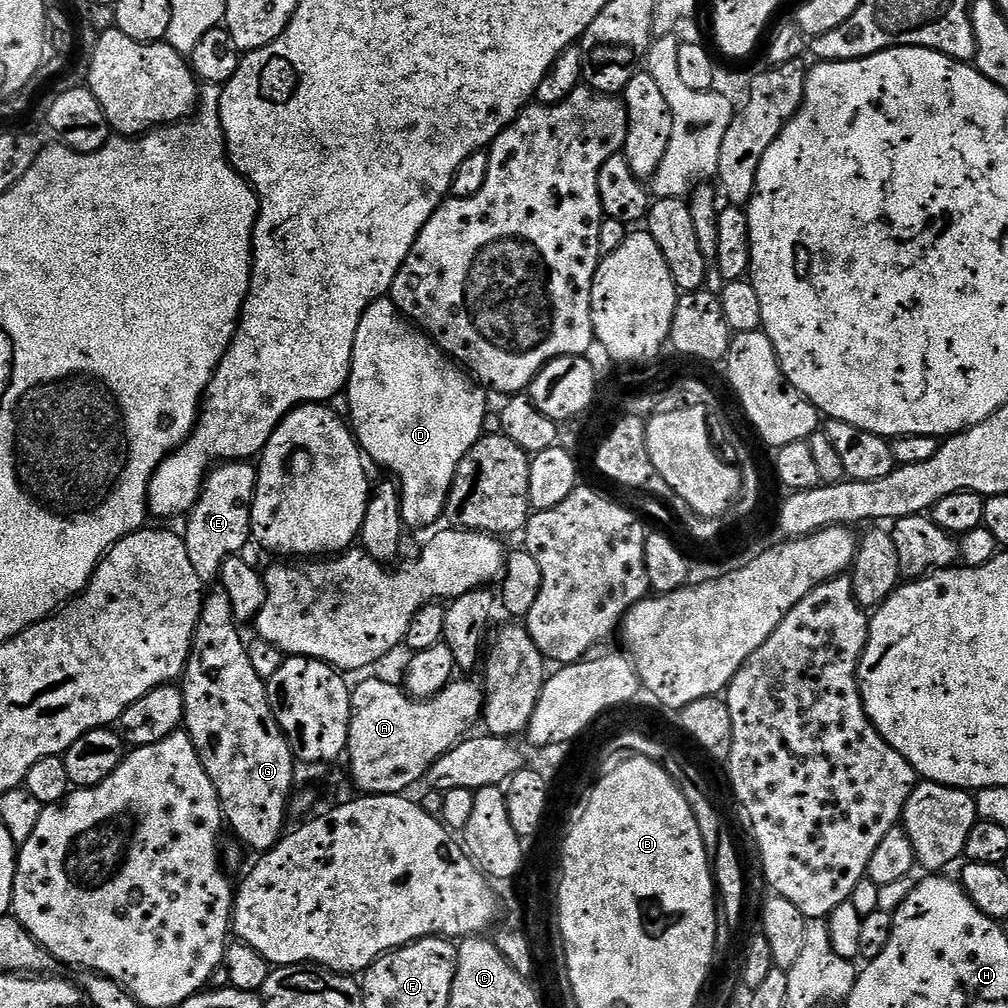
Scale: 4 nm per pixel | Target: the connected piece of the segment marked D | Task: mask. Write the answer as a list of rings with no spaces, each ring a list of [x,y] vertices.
[[[381,298],[375,300],[370,307],[362,314],[362,322],[358,322],[358,334],[354,338],[354,350],[352,351],[352,369],[348,375],[348,416],[352,434],[356,438],[360,451],[364,453],[369,461],[372,460],[380,468],[389,468],[391,475],[395,477],[400,486],[400,501],[402,502],[402,518],[409,529],[424,528],[427,524],[432,524],[436,519],[444,516],[444,507],[450,494],[450,486],[462,458],[473,446],[480,441],[481,436],[485,435],[484,419],[490,414],[488,400],[485,389],[463,367],[457,366],[449,357],[445,356],[444,351],[431,340],[421,329],[406,322],[405,317],[400,315],[396,309],[396,303],[391,298]]]

